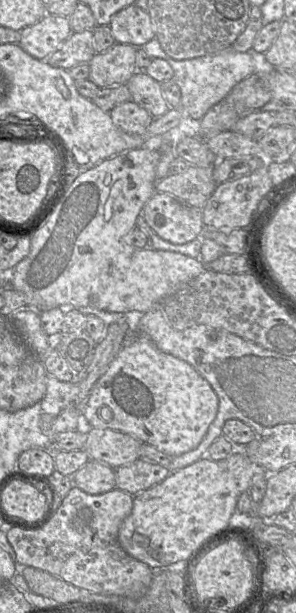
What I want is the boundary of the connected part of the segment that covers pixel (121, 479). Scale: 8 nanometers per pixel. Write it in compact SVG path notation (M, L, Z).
M138 458L115 469L116 488L136 495L163 481L170 472L162 465Z

